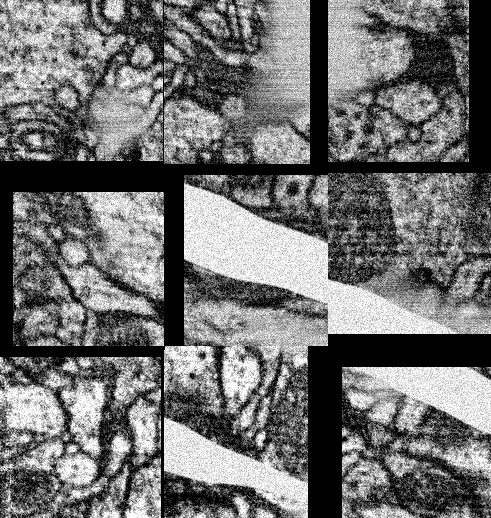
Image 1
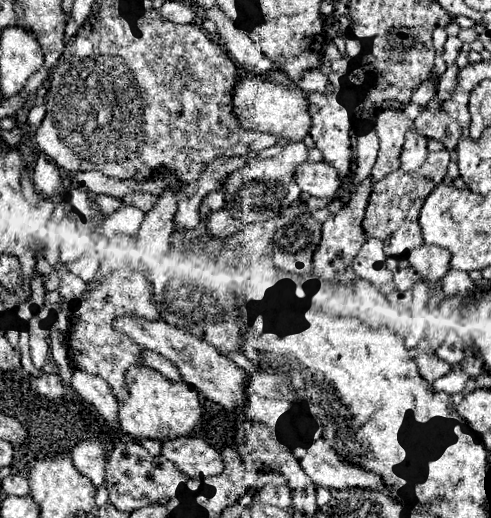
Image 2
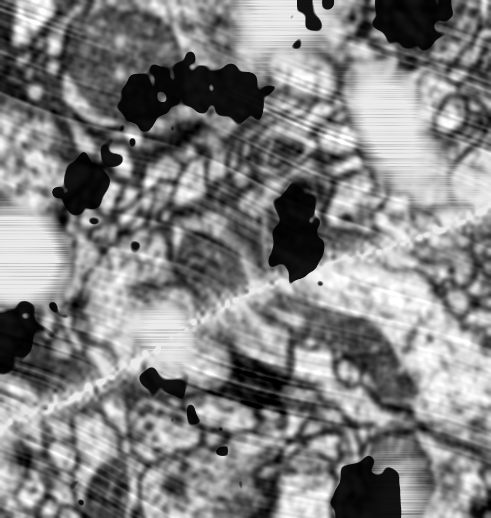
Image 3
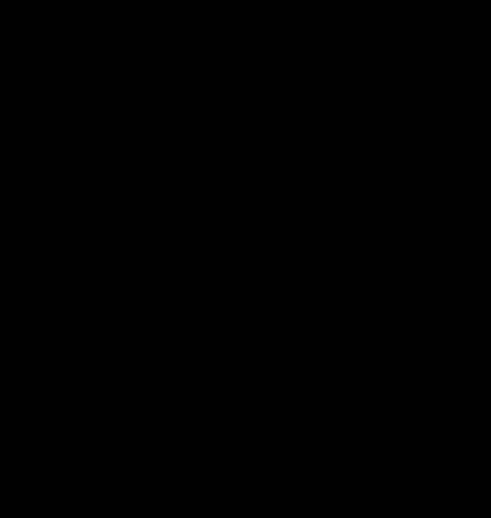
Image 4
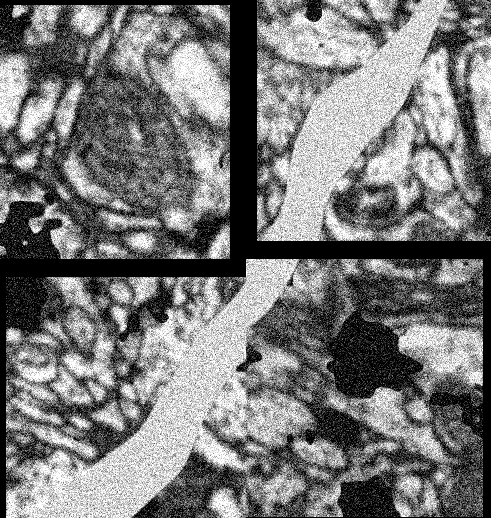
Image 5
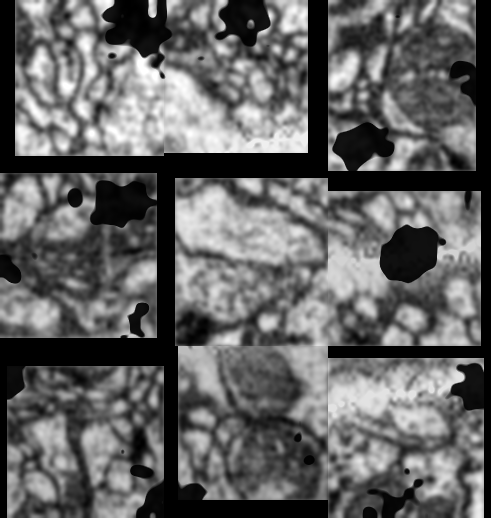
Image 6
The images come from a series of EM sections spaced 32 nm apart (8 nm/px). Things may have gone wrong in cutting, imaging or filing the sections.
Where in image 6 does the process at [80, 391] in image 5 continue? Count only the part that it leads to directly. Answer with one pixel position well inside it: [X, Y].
[32, 149]

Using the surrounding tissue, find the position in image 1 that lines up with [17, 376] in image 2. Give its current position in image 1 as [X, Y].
[229, 48]

